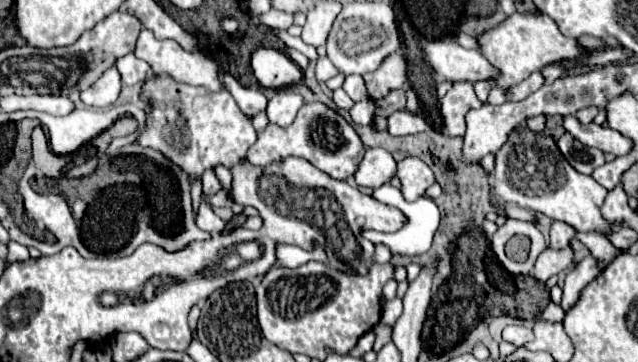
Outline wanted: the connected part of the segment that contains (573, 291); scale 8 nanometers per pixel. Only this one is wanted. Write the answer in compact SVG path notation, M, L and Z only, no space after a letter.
M591 255L585 257L581 263L575 265L575 269L567 275L565 285L563 285L563 299L561 299L563 311L569 311L569 309L577 303L581 289L583 289L589 281L593 281L599 273L601 273L601 269L595 265L595 259L593 259Z

